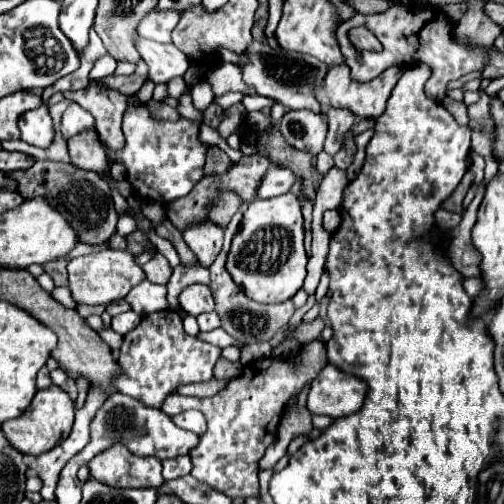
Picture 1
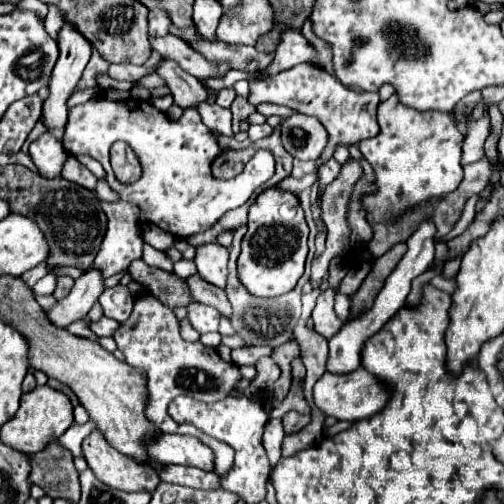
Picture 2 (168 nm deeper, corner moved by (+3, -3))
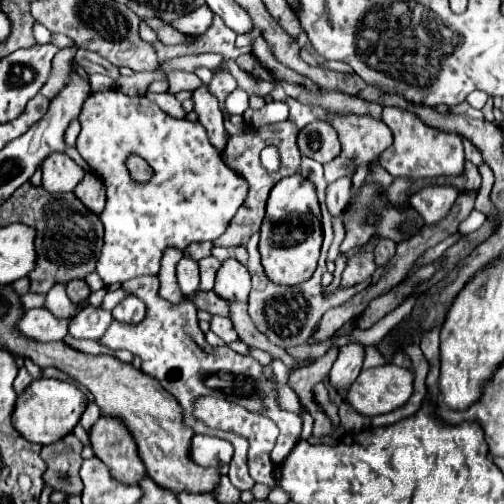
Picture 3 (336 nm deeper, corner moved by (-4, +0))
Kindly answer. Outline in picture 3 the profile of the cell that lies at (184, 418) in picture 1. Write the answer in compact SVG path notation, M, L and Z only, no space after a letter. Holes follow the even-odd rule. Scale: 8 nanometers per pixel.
M136 277L136 279L130 279L128 283L124 283L122 289L130 291L132 295L142 299L148 307L148 315L136 325L114 321L108 327L108 331L104 333L104 337L100 339L100 343L110 347L112 351L128 349L130 353L138 355L142 359L142 371L156 377L160 381L160 385L170 395L174 395L176 401L180 403L180 407L184 411L184 417L188 415L188 419L184 419L186 427L190 427L194 433L214 435L214 437L230 441L234 445L234 457L230 461L228 477L230 477L230 481L236 489L248 491L254 485L254 481L248 475L248 465L246 465L246 443L248 441L244 437L236 435L236 433L216 431L216 429L210 429L210 427L202 425L200 421L196 421L192 417L192 399L198 397L198 395L224 395L224 397L234 399L238 405L246 407L248 411L266 415L272 421L276 421L276 425L280 429L280 435L278 435L278 445L272 453L274 463L282 463L286 459L286 455L292 451L294 443L300 437L302 419L294 413L286 413L286 411L278 409L276 391L266 381L266 377L262 375L262 365L256 359L252 359L250 355L234 353L230 347L210 347L206 343L204 331L198 327L198 323L194 323L196 321L194 303L190 303L190 301L170 303L170 301L162 299L158 295L158 289L160 289L158 277Z

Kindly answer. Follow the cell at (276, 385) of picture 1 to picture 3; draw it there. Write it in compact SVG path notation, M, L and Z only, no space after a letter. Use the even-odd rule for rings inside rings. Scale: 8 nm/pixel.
M216 397L194 399L194 415L196 415L196 419L200 419L208 427L216 427L216 429L222 429L222 431L236 431L238 435L244 435L250 443L248 469L250 469L250 475L252 475L254 483L264 483L272 489L276 487L274 465L272 465L270 453L272 453L276 437L278 437L278 427L272 423L272 419L268 419L264 415L256 415L256 413L236 405L236 403L228 403L226 399L216 399Z

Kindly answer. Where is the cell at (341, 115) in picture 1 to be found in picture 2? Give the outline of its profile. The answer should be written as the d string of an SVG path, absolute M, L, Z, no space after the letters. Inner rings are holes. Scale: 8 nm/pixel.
M333 158L325 166L321 166L321 170L319 170L319 196L323 196L325 188L337 178L339 172L341 172L341 164Z

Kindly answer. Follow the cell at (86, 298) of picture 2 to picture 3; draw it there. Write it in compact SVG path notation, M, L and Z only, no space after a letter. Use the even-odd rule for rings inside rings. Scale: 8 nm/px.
M40 307L40 309L28 309L22 321L18 323L18 329L22 335L28 335L36 341L44 341L44 343L60 341L66 337L70 321L72 317L58 319L52 311L48 311L46 307Z

